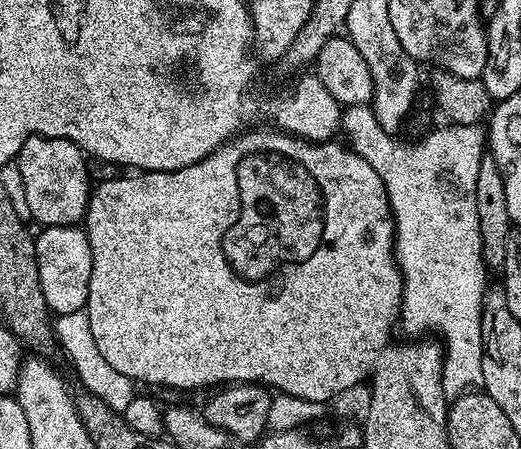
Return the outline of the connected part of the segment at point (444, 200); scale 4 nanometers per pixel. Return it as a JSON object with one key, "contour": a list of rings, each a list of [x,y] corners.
{"contour":[[[346,105],[341,110],[340,132],[345,133],[344,140],[356,151],[383,179],[383,187],[387,191],[389,206],[393,212],[393,231],[395,234],[395,252],[397,254],[397,268],[401,271],[401,295],[399,298],[399,329],[406,333],[406,338],[417,339],[422,335],[436,335],[445,351],[445,362],[443,363],[443,391],[446,398],[452,399],[460,397],[462,393],[476,390],[481,385],[483,379],[483,335],[481,334],[481,312],[485,306],[485,290],[487,282],[487,270],[485,260],[481,257],[481,240],[479,239],[479,214],[475,208],[475,183],[479,180],[479,163],[487,151],[487,133],[480,124],[476,125],[456,125],[445,123],[442,129],[437,129],[434,133],[429,133],[418,145],[413,145],[408,149],[401,141],[396,141],[396,136],[390,135],[375,119],[372,108],[369,105]]]}

